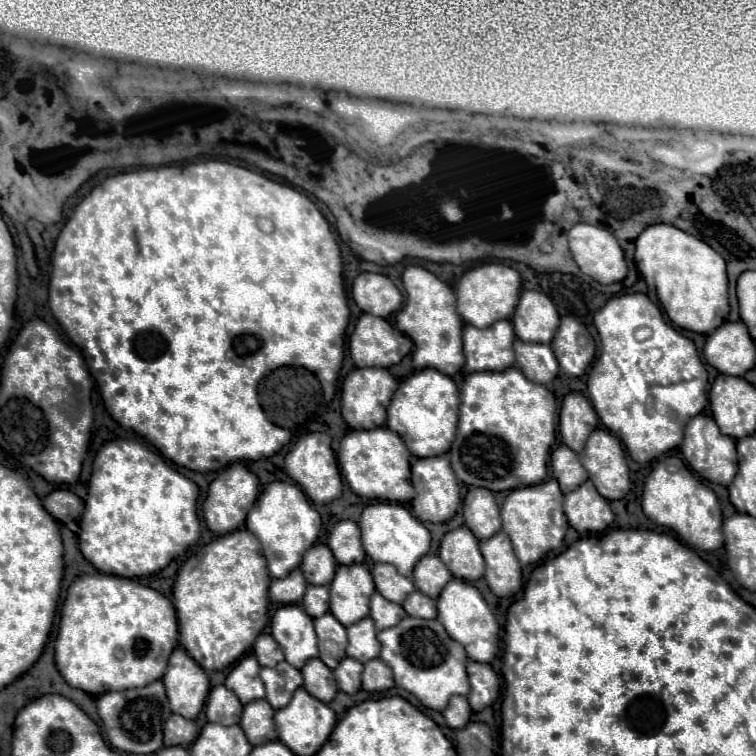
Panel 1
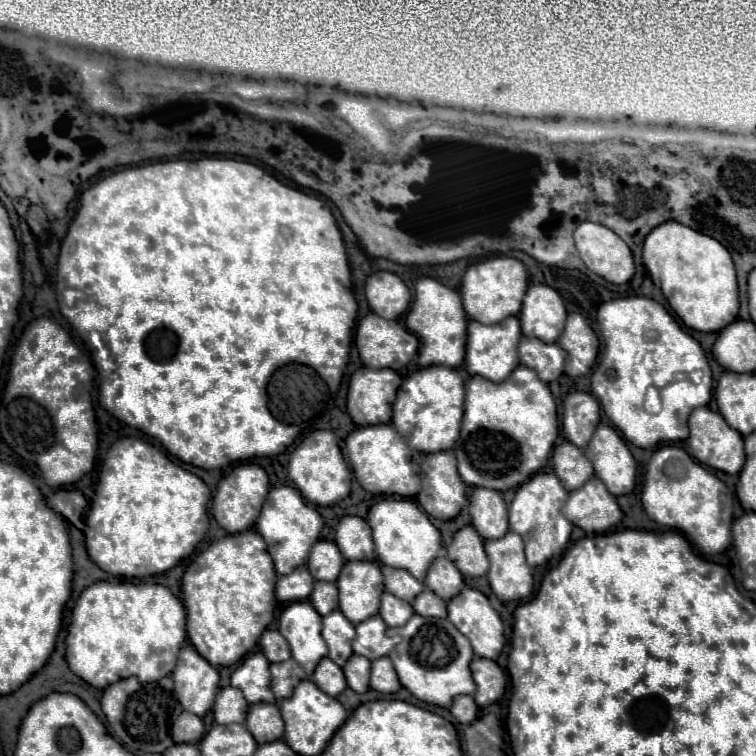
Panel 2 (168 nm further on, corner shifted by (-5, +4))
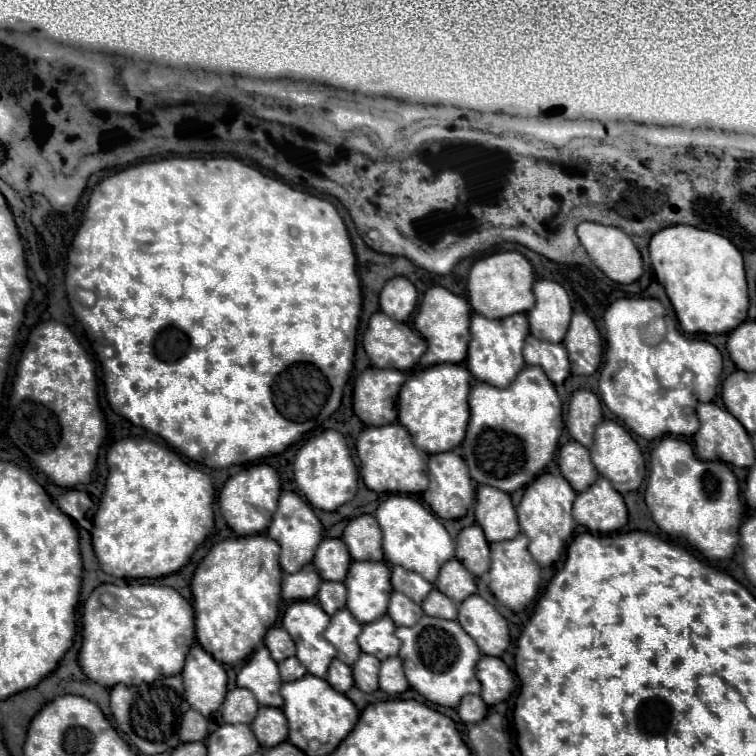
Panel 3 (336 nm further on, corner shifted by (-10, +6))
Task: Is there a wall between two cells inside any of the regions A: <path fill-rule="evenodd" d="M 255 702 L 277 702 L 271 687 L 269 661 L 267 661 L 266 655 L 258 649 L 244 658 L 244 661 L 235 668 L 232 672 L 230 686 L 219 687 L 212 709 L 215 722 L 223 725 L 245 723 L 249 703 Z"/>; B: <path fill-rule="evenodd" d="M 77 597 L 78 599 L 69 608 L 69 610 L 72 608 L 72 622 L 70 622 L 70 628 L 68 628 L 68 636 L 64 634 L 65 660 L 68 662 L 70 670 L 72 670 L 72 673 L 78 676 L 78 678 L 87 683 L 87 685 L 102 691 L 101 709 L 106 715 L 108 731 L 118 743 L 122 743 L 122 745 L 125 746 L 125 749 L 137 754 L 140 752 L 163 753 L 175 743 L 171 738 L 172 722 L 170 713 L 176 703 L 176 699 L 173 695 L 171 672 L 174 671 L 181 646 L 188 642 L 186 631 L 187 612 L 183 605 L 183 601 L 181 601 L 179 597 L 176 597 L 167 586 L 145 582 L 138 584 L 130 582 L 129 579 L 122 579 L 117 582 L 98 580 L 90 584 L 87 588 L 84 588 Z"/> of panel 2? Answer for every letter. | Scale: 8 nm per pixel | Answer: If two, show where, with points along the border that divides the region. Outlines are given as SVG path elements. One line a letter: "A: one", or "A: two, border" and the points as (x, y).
A: two, border (231, 684), (233, 687), (237, 687), (249, 702)
B: two, border (170, 675), (148, 683), (141, 683), (134, 676), (126, 677), (108, 685), (102, 691)

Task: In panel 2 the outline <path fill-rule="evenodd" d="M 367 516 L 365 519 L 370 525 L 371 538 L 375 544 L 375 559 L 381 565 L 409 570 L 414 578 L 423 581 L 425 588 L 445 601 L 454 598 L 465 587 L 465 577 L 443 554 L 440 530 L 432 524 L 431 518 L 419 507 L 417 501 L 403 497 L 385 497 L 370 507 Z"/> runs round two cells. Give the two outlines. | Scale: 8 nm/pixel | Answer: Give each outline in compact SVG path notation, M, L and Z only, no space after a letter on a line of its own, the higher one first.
M385 497L373 504L365 518L370 525L371 538L375 544L375 559L381 565L409 570L423 581L430 564L443 553L441 532L432 524L431 518L417 501L403 497Z
M443 553L430 564L423 580L425 588L432 590L445 601L459 594L466 583L465 577L458 571L456 565Z

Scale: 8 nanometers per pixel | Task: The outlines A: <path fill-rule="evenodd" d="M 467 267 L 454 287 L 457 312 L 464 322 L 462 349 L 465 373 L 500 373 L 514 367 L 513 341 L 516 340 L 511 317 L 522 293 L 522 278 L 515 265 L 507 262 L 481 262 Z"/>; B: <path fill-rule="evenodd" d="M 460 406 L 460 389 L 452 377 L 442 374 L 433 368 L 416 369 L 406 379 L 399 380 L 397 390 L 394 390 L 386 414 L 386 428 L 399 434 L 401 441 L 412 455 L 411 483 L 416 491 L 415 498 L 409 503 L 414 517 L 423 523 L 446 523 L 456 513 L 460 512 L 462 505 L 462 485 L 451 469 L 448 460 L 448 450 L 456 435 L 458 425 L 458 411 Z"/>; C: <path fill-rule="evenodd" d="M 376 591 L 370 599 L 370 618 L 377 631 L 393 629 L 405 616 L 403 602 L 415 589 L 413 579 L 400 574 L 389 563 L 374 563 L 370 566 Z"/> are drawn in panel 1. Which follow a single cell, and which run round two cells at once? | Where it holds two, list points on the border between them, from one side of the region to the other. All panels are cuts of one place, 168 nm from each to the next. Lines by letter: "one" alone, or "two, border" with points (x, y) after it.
A: two, border (510, 319), (501, 318), (482, 328), (470, 324), (464, 325)
B: two, border (446, 454), (429, 457), (413, 458)
C: two, border (375, 591), (388, 599), (401, 605)

